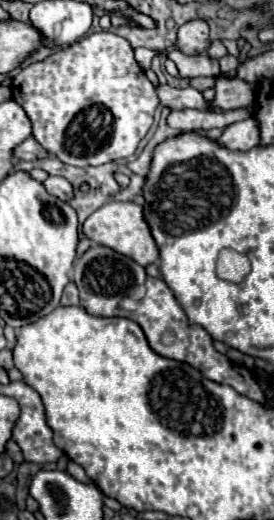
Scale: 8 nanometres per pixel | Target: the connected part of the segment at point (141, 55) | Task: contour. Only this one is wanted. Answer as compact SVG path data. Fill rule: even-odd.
M138 47L138 49L136 49L136 61L138 61L138 65L140 65L142 69L150 69L150 61L152 61L154 55L156 55L156 53L150 51L150 49L146 49L146 47Z

